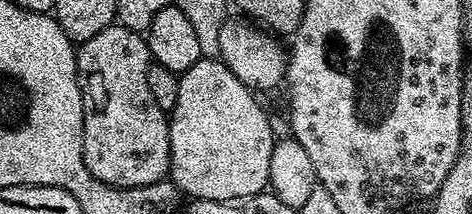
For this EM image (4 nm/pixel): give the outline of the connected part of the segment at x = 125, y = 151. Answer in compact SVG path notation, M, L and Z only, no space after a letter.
M114 22L109 27L99 30L99 34L95 34L95 38L80 45L76 49L76 53L77 81L83 98L83 162L87 162L87 170L91 170L91 174L95 178L116 188L147 188L155 182L166 179L169 176L169 117L155 103L155 97L151 94L151 90L147 90L147 70L151 63L151 57L146 37L142 33L133 32L130 28L124 28L121 24Z

